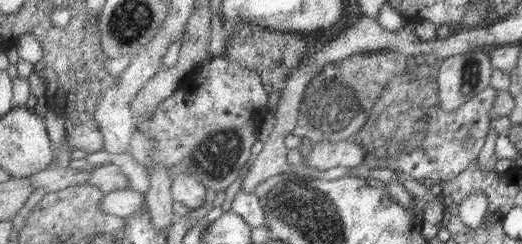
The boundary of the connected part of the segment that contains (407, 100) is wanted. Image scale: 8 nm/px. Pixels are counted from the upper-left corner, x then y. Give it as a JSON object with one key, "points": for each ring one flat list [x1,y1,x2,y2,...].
{"points":[[426,63,417,66,415,81,405,72,386,85,372,117,357,136,357,142,367,147,364,166,372,170,379,167,401,170,417,181,428,178,431,184,443,186,468,170,472,154,456,142,456,130,452,130,454,114,440,106,439,82,432,71,431,65]]}

